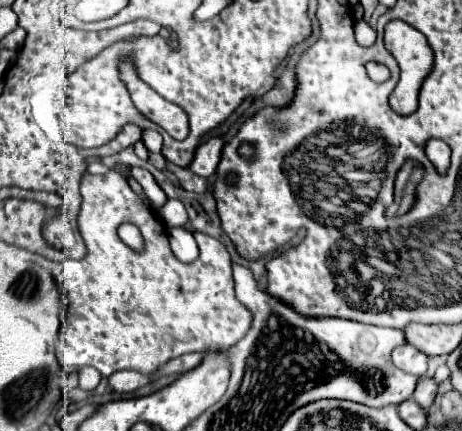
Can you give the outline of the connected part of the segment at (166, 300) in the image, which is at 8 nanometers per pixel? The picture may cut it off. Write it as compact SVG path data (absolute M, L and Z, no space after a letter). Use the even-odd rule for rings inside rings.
M110 170L108 176L95 176L95 174L89 174L89 172L85 172L85 174L81 176L81 195L79 191L79 194L77 194L77 208L73 208L73 212L79 212L77 224L79 224L79 232L81 232L81 236L83 236L83 240L85 240L85 246L87 246L87 256L85 256L83 260L65 260L65 262L59 264L59 268L53 268L53 276L55 276L55 280L57 280L59 288L61 288L61 292L63 292L65 298L67 298L67 320L69 320L69 328L67 328L67 332L63 334L61 342L57 342L57 358L59 358L59 362L61 362L63 368L93 366L93 368L97 368L97 370L101 372L101 376L105 376L105 378L107 378L109 374L117 372L117 370L129 370L129 368L131 368L131 370L137 370L137 372L141 372L141 374L145 374L145 376L153 376L153 374L159 370L159 366L163 366L165 362L169 362L169 360L175 358L175 356L183 356L183 354L189 354L189 352L203 352L203 350L211 350L211 348L213 348L213 350L219 350L219 348L225 350L225 348L235 346L235 344L245 336L245 332L247 332L247 328L249 328L249 312L237 302L237 298L235 298L235 294L233 294L231 262L229 262L229 254L227 254L227 250L225 250L225 246L223 246L221 242L217 242L215 238L211 238L211 236L207 236L207 234L194 232L193 235L200 250L199 258L197 258L195 262L191 262L191 264L185 264L185 262L177 260L175 254L169 252L169 248L165 248L165 246L169 246L169 241L163 222L161 222L155 214L151 214L151 210L149 210L149 206L143 202L143 198L137 195L137 192L133 192L133 188L129 186L127 180L114 170ZM123 222L131 222L131 224L135 224L135 226L141 230L143 240L145 240L145 248L143 248L141 254L129 250L129 248L119 240L117 228L119 228L119 224L123 224Z

